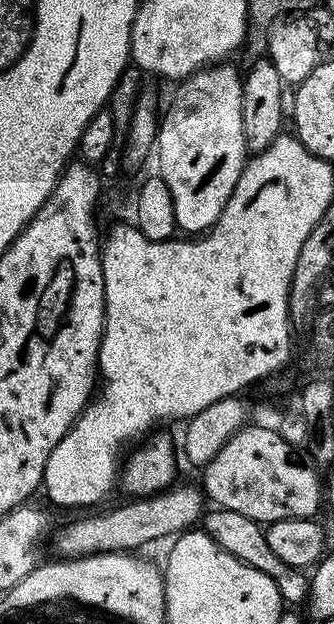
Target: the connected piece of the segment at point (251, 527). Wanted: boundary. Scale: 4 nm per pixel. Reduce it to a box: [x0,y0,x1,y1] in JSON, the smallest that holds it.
[200,506,310,605]

